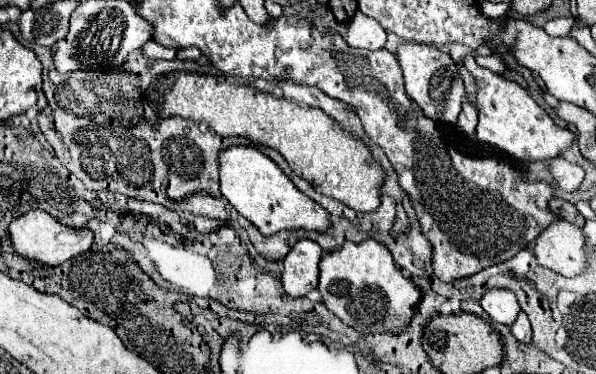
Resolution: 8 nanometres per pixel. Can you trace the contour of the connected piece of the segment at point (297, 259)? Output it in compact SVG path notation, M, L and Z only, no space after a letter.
M309 238L297 240L283 260L283 288L289 296L301 298L317 288L321 246Z

